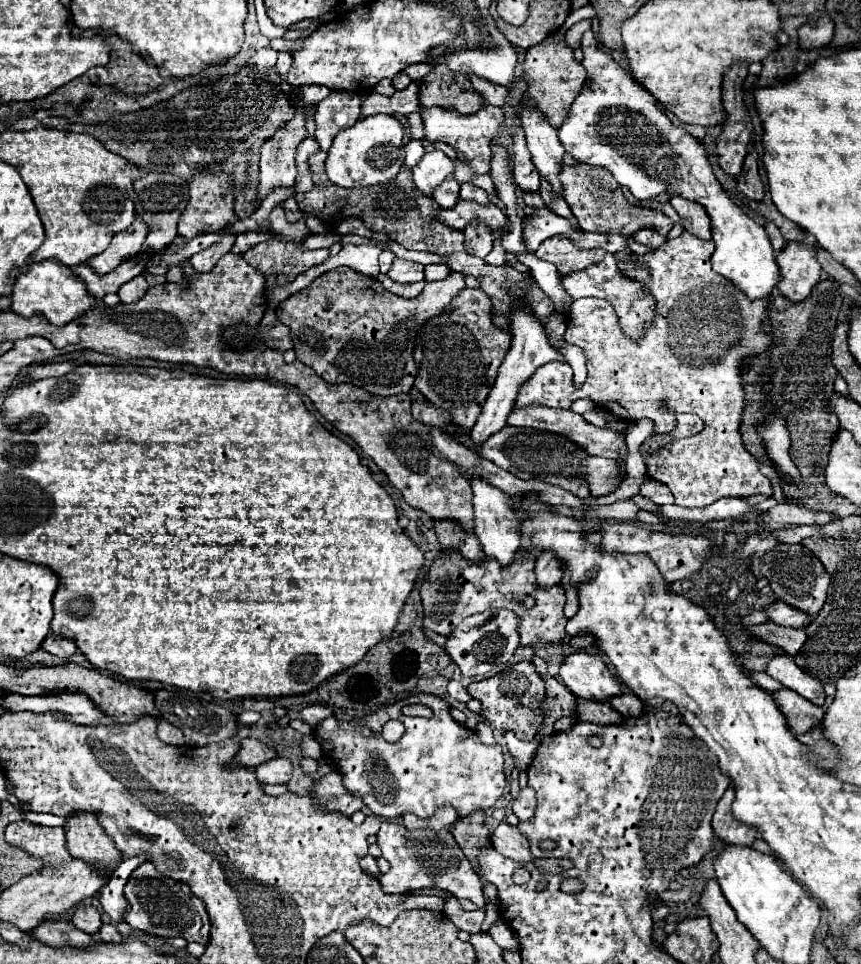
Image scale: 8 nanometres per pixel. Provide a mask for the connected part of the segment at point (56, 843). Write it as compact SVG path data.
M14 821L6 825L6 841L36 859L44 865L62 865L70 863L72 857L66 849L64 827L42 827L28 821Z

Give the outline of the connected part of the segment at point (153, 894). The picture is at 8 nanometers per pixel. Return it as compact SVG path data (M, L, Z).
M144 861L138 869L134 869L124 891L126 891L126 899L130 903L124 921L130 927L144 931L144 933L150 933L150 935L184 937L186 941L196 941L202 945L208 943L210 921L208 921L208 913L204 909L204 903L198 897L194 897L184 883L156 873L152 863Z

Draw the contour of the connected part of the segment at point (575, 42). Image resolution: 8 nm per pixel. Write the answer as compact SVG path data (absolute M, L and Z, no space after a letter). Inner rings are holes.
M588 19L572 25L572 27L566 31L566 43L568 43L570 47L580 47L580 39L582 39L584 31L590 29L590 25L592 25L592 21L588 21Z

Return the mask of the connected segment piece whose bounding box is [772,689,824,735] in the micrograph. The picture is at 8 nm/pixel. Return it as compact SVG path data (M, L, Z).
M780 689L780 691L772 693L772 697L776 699L782 713L788 717L790 729L796 735L802 735L802 733L810 731L814 725L822 723L822 719L824 719L824 709L806 701L806 699L802 699L802 695L798 695L796 691Z

